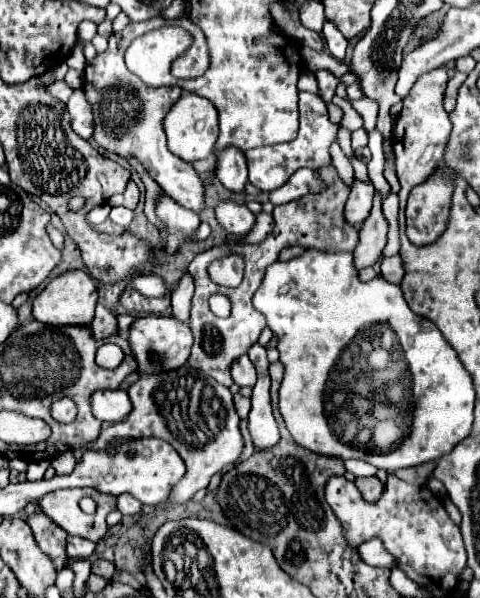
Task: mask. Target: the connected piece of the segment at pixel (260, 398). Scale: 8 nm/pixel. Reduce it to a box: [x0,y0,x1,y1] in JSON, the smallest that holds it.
[247,346,279,450]

